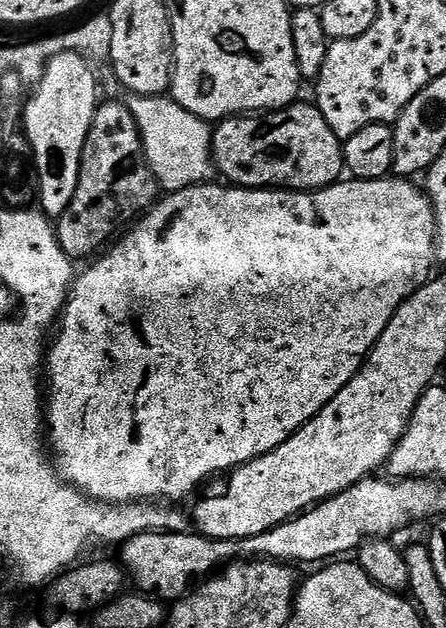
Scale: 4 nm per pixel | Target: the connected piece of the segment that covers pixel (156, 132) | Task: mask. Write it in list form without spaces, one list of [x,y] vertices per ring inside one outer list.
[[[134,96],[128,105],[138,121],[138,131],[142,133],[146,160],[163,191],[186,190],[189,186],[201,186],[209,179],[206,177],[210,169],[213,171],[216,166],[212,157],[211,123],[205,118],[197,118],[166,96]]]

